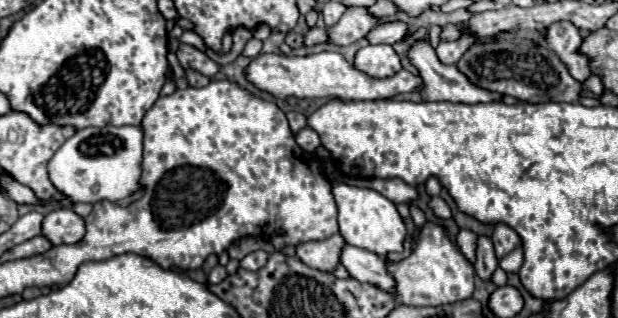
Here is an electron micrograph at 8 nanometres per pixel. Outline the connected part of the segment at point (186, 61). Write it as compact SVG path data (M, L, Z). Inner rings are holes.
M181 43L177 49L177 59L185 69L195 69L207 77L213 77L221 67L219 63L215 63L205 51L193 47L193 45L185 45Z

